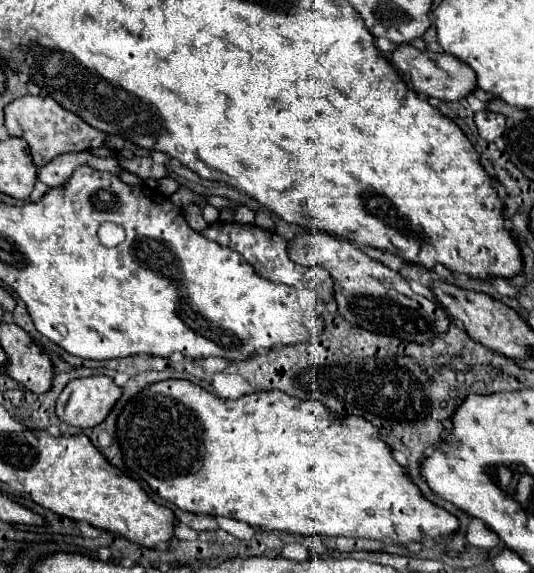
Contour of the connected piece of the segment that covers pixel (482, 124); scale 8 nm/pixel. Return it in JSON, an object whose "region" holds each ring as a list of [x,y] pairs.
{"region":[[[481,110],[481,112],[475,112],[475,126],[481,138],[495,142],[505,132],[505,116],[499,112]]]}

